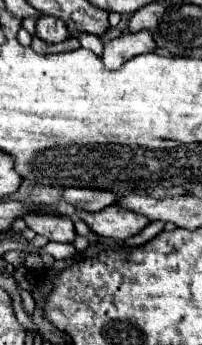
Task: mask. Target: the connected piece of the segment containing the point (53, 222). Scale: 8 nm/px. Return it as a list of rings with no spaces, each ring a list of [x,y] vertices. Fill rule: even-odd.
[[[36,213],[36,215],[26,215],[24,217],[26,225],[46,237],[48,241],[58,241],[58,243],[72,243],[76,237],[74,231],[74,223],[68,217],[56,217],[56,215],[44,215],[44,213]]]

